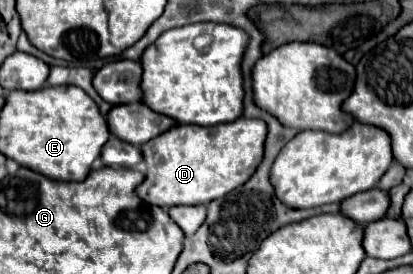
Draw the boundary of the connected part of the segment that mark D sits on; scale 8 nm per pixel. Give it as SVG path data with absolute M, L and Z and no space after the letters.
M239 118L235 122L209 126L209 128L177 124L141 146L147 174L135 192L145 204L159 206L163 210L167 210L171 206L207 204L207 202L231 192L233 188L241 186L243 182L247 182L247 178L251 178L251 174L259 166L259 158L263 158L263 138L265 138L263 122L247 120L247 118Z

